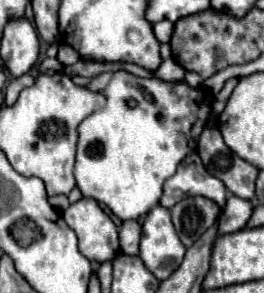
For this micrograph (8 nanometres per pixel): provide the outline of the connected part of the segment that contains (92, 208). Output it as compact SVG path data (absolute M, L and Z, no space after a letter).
M82 198L62 214L76 232L80 252L94 264L112 260L120 252L118 228L112 218L92 198Z

